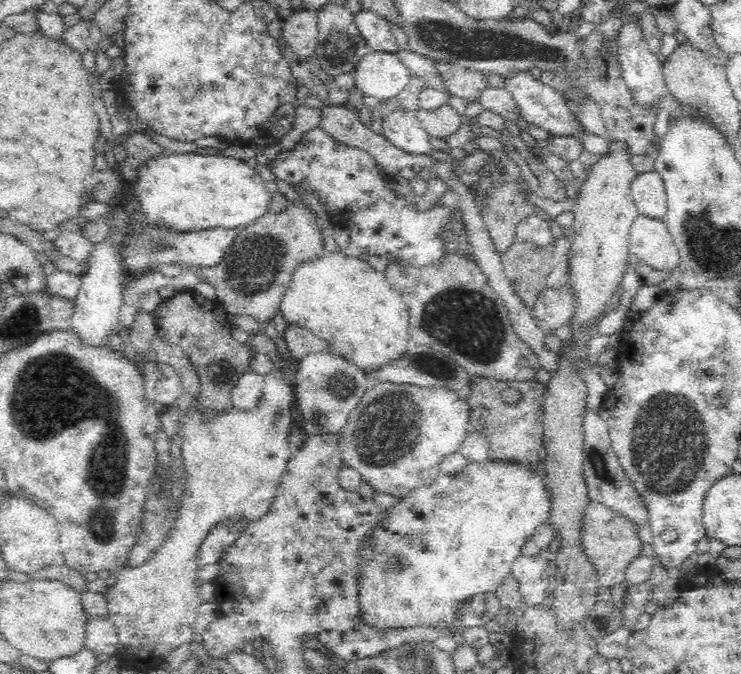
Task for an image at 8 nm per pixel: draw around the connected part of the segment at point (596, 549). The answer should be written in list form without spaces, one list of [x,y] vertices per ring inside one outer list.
[[[590,502],[583,522],[583,545],[598,573],[600,586],[611,587],[624,582],[631,562],[642,554],[644,542],[634,522],[619,515],[606,505]]]

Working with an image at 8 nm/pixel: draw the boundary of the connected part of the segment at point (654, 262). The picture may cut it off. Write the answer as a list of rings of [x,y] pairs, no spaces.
[[[641,215],[630,231],[630,251],[646,266],[663,275],[682,264],[664,221]]]

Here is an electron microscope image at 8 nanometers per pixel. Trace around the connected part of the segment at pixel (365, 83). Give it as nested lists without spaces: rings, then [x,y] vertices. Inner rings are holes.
[[[371,50],[352,73],[358,92],[381,101],[397,97],[410,82],[410,72],[400,57],[384,51]]]

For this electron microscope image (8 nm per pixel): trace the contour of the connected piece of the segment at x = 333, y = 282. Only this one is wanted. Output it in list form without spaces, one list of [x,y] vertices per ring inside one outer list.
[[[328,253],[319,261],[310,261],[296,269],[291,288],[287,290],[281,304],[281,312],[288,324],[298,324],[326,341],[328,350],[342,355],[360,370],[376,372],[384,366],[395,365],[411,353],[412,312],[403,295],[392,286],[385,271],[376,271],[366,261],[341,253]]]

